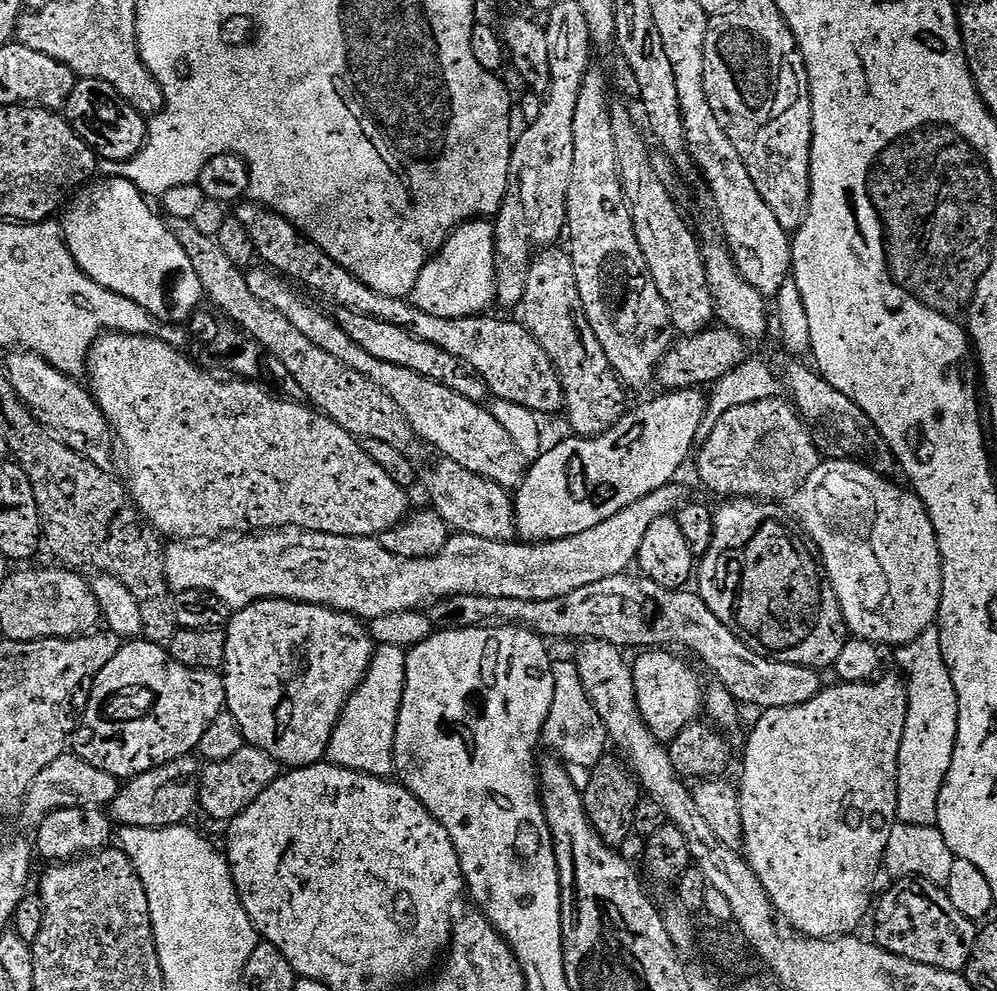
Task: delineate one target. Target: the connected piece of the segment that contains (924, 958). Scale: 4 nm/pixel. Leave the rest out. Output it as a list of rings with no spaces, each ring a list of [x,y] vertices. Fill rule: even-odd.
[[[909,878],[901,880],[895,885],[892,896],[884,900],[880,913],[876,916],[875,943],[879,944],[885,952],[906,958],[910,962],[918,962],[922,966],[934,966],[938,970],[963,973],[972,963],[972,952],[976,948],[978,928],[973,921],[968,920],[956,909],[957,901],[951,900],[939,884],[931,884],[929,888],[916,888],[919,880]]]

